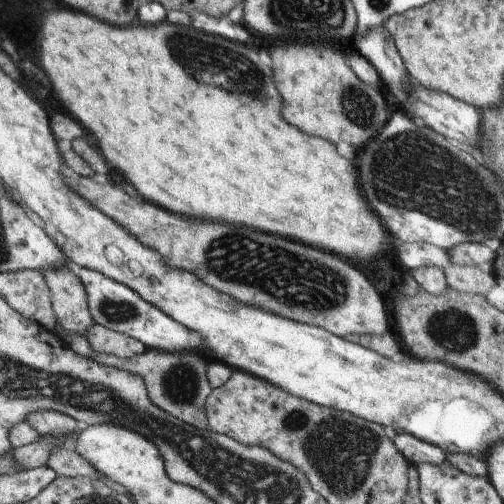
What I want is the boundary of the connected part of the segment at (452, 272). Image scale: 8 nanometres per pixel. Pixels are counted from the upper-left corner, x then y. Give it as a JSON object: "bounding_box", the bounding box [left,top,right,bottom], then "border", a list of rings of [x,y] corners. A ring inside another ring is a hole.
{"bounding_box":[442,264,495,295],"border":[[[447,264],[442,269],[448,288],[460,293],[484,295],[495,284],[494,272],[482,272],[477,266]]]}

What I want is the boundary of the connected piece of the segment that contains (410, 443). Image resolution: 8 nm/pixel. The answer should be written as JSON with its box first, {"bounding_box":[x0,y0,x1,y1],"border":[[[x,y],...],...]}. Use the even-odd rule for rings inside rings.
{"bounding_box":[392,432,445,466],"border":[[[397,432],[392,438],[395,448],[405,457],[410,465],[433,464],[439,466],[441,462],[445,462],[445,453],[433,444],[427,444],[423,440],[417,440],[415,436],[407,434],[407,432]]]}

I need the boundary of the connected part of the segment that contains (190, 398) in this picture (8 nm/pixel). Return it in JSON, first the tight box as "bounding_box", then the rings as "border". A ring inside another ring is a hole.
{"bounding_box":[83,349,212,428],"border":[[[145,349],[141,354],[131,356],[131,358],[117,358],[113,355],[101,354],[101,352],[94,352],[93,355],[83,356],[83,358],[119,370],[127,370],[131,374],[139,374],[145,382],[149,400],[158,409],[195,428],[208,428],[207,416],[205,416],[205,400],[207,400],[212,388],[206,378],[206,364],[199,354]]]}

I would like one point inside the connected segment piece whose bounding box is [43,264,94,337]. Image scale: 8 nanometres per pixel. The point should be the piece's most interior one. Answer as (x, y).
(67, 298)

